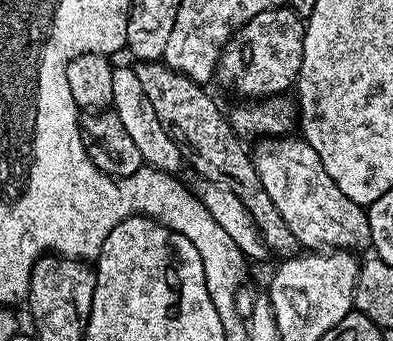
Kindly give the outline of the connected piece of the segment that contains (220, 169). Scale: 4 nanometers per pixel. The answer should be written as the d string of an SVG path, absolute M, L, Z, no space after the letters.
M140 61L135 70L147 98L155 106L163 130L177 144L184 163L193 167L198 177L226 184L231 188L239 202L247 206L251 218L255 218L255 226L259 226L263 242L274 257L288 258L298 255L299 245L295 234L287 230L287 222L279 218L275 202L271 202L263 182L259 182L250 149L241 145L244 144L242 137L229 124L228 115L224 111L221 113L220 106L209 96L209 90L160 61Z

